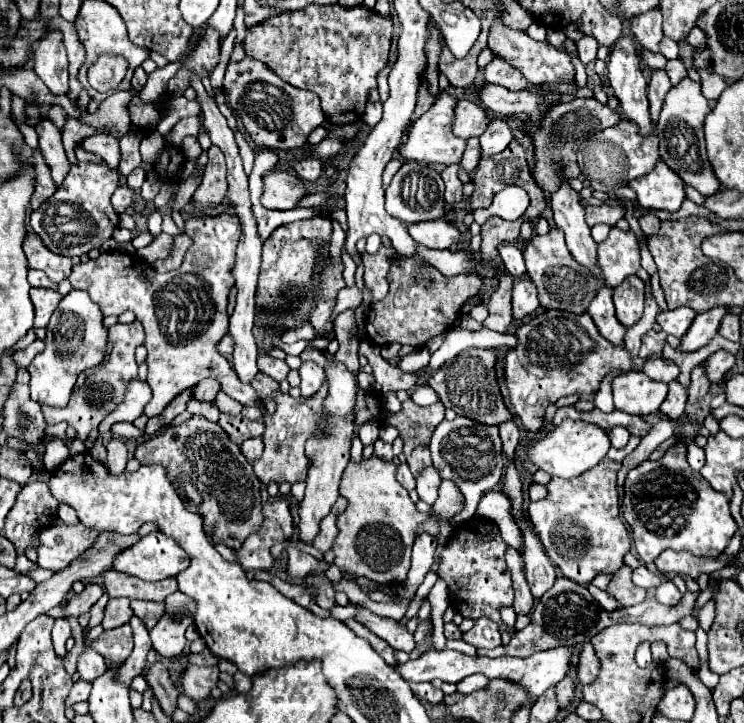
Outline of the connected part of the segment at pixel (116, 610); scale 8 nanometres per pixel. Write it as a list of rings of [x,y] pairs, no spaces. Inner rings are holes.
[[[111,598],[105,608],[105,618],[101,622],[103,628],[115,628],[121,624],[127,624],[133,616],[133,610],[129,606],[129,598]]]

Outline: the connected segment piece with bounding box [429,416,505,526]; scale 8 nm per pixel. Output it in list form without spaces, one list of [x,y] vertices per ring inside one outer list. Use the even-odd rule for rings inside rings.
[[[457,416],[453,422],[443,420],[431,438],[429,444],[433,466],[443,480],[451,480],[465,498],[464,508],[452,518],[450,524],[463,525],[474,517],[479,500],[485,490],[493,490],[501,482],[505,460],[501,456],[501,438],[497,426],[487,426],[479,422],[471,422],[471,418]]]

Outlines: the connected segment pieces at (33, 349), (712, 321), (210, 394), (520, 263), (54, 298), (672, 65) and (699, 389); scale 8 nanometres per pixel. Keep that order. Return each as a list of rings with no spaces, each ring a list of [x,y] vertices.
[[[35,340],[33,344],[29,344],[23,350],[13,352],[13,362],[17,364],[17,368],[27,368],[31,364],[31,360],[43,350],[43,340]]]
[[[715,308],[715,310],[709,310],[707,314],[699,314],[693,320],[687,334],[681,338],[679,350],[681,352],[695,352],[695,350],[707,346],[711,342],[711,338],[717,334],[719,322],[725,316],[725,312],[727,312],[727,308]]]
[[[203,378],[195,386],[195,398],[197,400],[215,400],[215,396],[217,396],[219,390],[221,390],[219,380],[215,380],[215,378]]]
[[[501,244],[499,246],[499,254],[503,258],[503,264],[507,268],[507,272],[511,272],[511,276],[523,276],[525,274],[525,260],[523,260],[523,252],[515,246],[515,244]]]
[[[31,288],[31,302],[35,306],[35,328],[45,328],[63,296],[51,288]]]
[[[669,60],[667,66],[665,66],[665,70],[667,70],[667,76],[669,76],[669,80],[671,80],[673,86],[679,84],[683,78],[687,78],[687,70],[685,70],[685,66],[683,66],[681,60]]]
[[[697,366],[691,372],[691,384],[689,384],[689,400],[699,400],[709,392],[711,384],[707,382],[705,374],[703,374],[703,366]]]

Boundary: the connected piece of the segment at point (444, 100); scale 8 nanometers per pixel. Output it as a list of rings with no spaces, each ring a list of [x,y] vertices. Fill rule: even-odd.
[[[441,92],[439,98],[433,102],[433,106],[419,118],[415,120],[409,130],[407,130],[407,140],[397,148],[399,156],[405,160],[413,162],[425,162],[425,164],[455,164],[463,156],[465,150],[465,140],[455,138],[451,132],[451,118],[453,118],[453,108],[455,108],[457,98],[453,98],[447,92]]]

